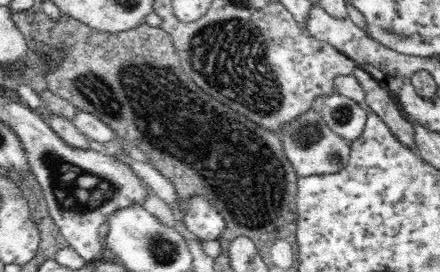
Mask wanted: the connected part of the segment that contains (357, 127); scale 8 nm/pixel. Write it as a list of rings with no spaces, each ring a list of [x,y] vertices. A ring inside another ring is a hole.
[[[340,94],[323,97],[321,114],[334,133],[350,142],[362,133],[367,117],[359,103]]]

